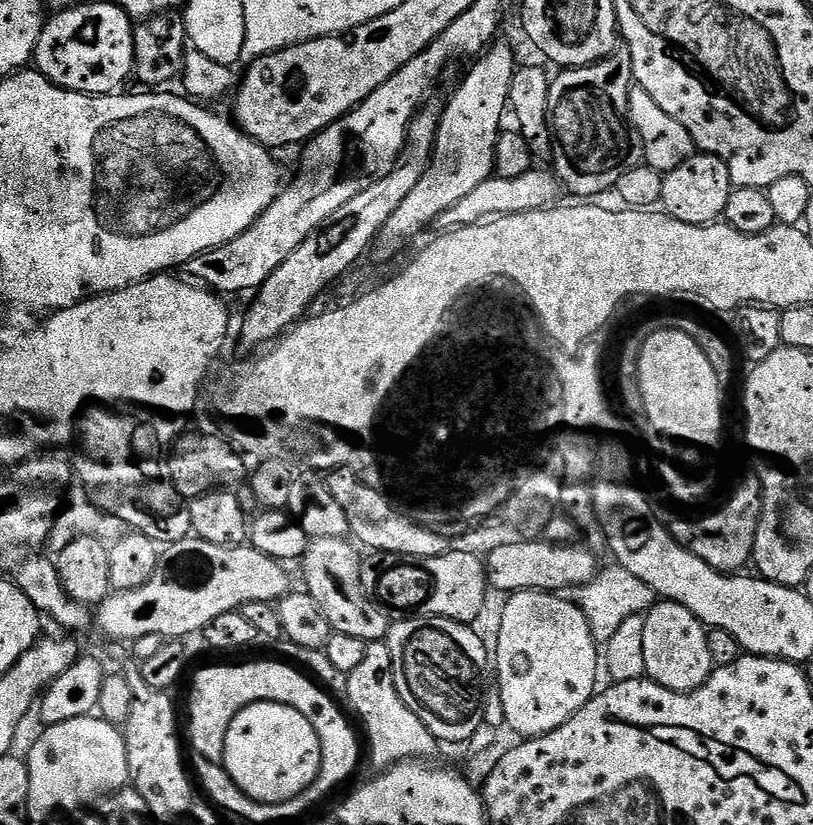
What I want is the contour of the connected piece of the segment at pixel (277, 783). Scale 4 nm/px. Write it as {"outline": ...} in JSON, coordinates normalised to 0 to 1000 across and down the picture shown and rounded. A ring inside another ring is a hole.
{"outline":[[[317,851],[303,856],[278,885],[274,928],[308,967],[349,976],[378,958],[394,937],[394,901],[386,880],[351,853]]]}

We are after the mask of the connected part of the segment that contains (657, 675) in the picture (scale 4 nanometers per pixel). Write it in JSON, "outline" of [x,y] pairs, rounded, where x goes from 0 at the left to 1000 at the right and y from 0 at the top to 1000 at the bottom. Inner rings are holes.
{"outline":[[[813,726],[792,747],[795,754],[795,816],[808,829],[830,839],[859,836],[873,822],[877,812],[871,782],[872,762],[854,744],[834,730]]]}

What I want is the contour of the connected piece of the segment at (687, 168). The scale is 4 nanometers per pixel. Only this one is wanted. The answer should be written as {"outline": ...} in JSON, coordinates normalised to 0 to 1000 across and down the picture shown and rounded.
{"outline":[[[857,183],[847,194],[839,196],[839,201],[819,210],[814,221],[812,247],[815,256],[834,269],[844,269],[849,274],[879,272],[891,261],[902,227],[895,199],[871,184]]]}

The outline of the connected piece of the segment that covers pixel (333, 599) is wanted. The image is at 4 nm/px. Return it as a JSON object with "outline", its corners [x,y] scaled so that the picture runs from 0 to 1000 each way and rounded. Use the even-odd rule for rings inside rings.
{"outline":[[[396,652],[380,658],[379,669],[374,673],[371,687],[374,687],[373,712],[396,735],[396,744],[401,744],[401,754],[406,754],[410,766],[431,768],[435,773],[445,773],[450,777],[472,776],[480,760],[480,748],[445,710],[445,696],[443,685],[445,682],[444,670],[438,670],[439,661],[432,653],[424,652]]]}

